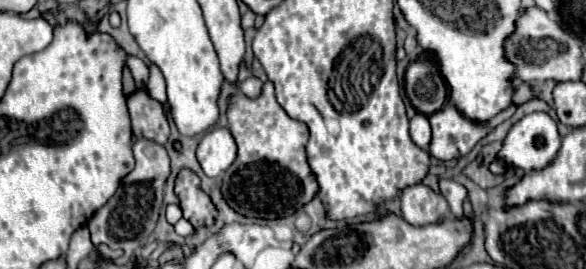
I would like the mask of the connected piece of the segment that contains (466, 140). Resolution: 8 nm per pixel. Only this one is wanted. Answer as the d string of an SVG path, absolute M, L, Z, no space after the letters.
M446 104L442 110L430 114L430 126L432 126L432 142L430 142L430 156L448 162L466 156L486 134L490 134L498 124L508 120L514 114L514 110L506 110L492 118L486 124L476 124L466 120L458 114L458 110L452 104Z

